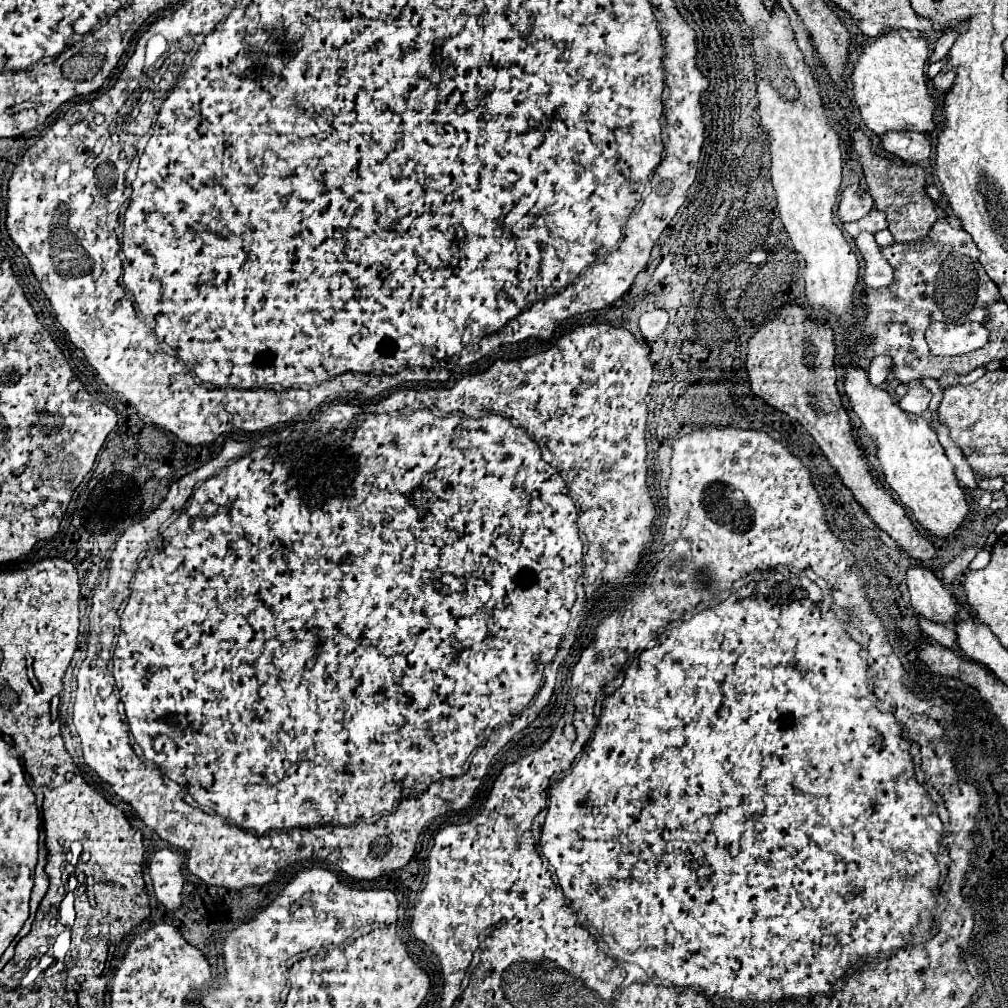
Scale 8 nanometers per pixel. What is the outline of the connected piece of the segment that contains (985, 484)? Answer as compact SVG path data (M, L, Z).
M979 477L979 479L977 479L977 485L979 485L979 489L983 489L983 491L1001 491L1003 479L987 479L987 477Z

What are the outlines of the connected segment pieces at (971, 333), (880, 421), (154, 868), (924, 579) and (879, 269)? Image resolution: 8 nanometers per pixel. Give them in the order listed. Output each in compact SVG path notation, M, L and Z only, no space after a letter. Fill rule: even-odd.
M931 323L925 337L933 355L961 355L986 345L989 331L979 323Z
M847 363L845 375L845 393L863 427L877 441L877 457L889 487L899 495L899 501L911 509L913 519L929 531L931 537L951 537L961 527L969 507L953 473L953 463L937 441L937 433L921 415L905 413L887 391L871 385L867 371Z
M171 849L157 851L149 863L155 897L171 911L175 911L181 905L181 889L183 889L181 863L183 855Z
M909 567L907 569L907 587L911 595L913 609L929 621L955 625L959 607L955 605L951 593L943 587L943 583L925 567Z
M861 233L855 239L855 245L857 245L857 249L859 249L859 253L863 255L863 261L865 261L865 273L863 273L865 287L871 287L871 289L887 287L893 281L893 269L889 267L889 263L885 263L873 235Z

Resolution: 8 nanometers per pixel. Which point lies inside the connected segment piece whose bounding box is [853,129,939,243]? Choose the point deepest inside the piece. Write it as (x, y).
(898, 189)

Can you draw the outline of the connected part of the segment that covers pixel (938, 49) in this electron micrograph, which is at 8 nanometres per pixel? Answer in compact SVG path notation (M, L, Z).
M945 31L945 33L937 39L937 43L935 43L935 49L933 49L933 55L929 57L929 63L935 63L935 61L943 59L943 57L949 53L955 37L957 37L955 31Z

